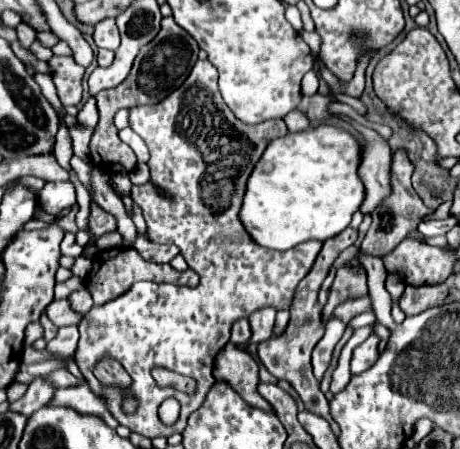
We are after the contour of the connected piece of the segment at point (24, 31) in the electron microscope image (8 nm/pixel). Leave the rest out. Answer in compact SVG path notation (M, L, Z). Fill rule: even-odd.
M18 24L18 28L16 28L16 32L18 32L18 40L20 40L20 44L22 44L22 48L26 48L26 50L30 50L30 46L32 46L32 42L36 40L36 32L30 28L30 26L26 26L26 24Z

